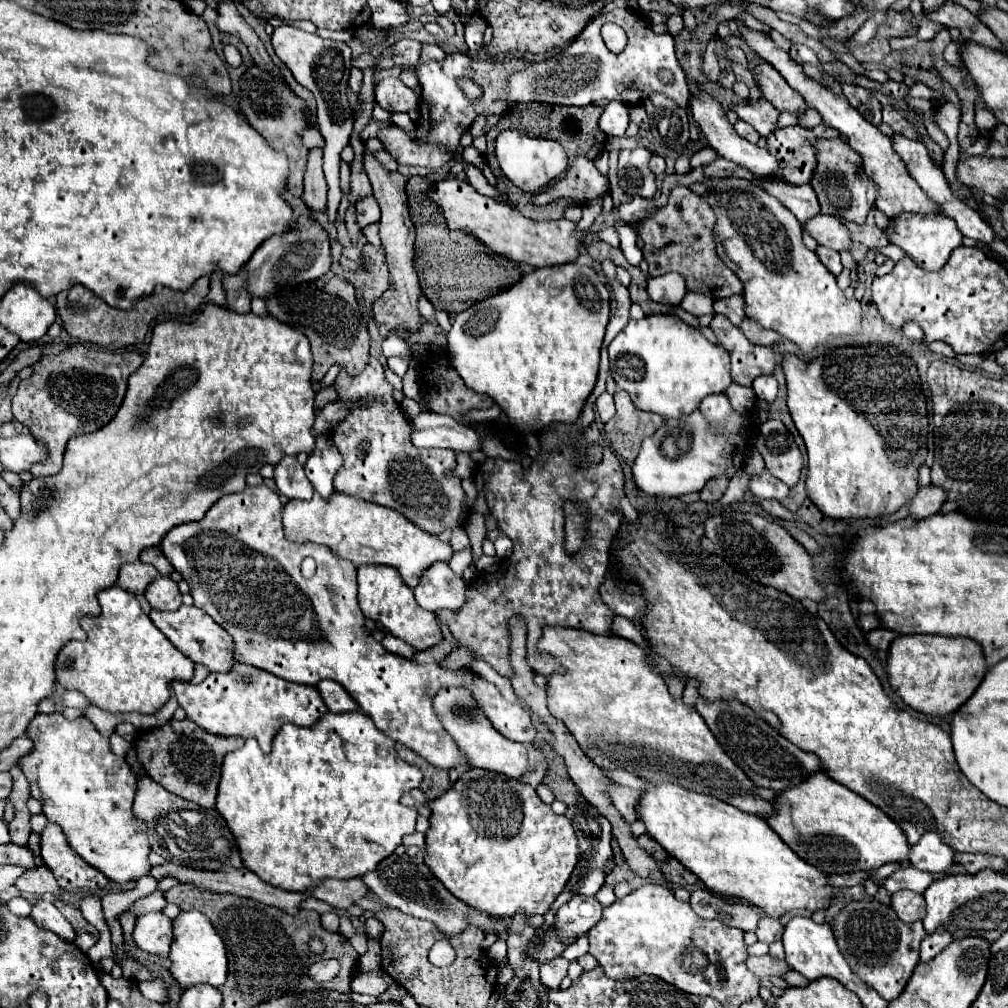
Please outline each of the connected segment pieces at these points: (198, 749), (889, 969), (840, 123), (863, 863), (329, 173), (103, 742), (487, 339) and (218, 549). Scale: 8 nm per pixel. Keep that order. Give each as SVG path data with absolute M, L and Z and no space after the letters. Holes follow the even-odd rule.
M171 719L163 727L141 731L135 739L135 751L137 751L137 759L143 763L147 775L153 781L161 783L173 795L179 795L205 809L211 809L215 807L223 757L239 749L243 743L245 739L241 737L219 737L207 733L191 719L183 719L183 721Z
M877 901L849 903L835 917L833 933L853 973L887 1001L897 999L905 989L915 965L919 963L919 945L927 935L921 921L903 923L889 905Z
M743 29L741 31L741 37L745 39L745 43L761 57L765 59L767 63L771 63L783 77L785 81L795 89L799 91L807 105L813 109L817 109L821 115L823 115L823 123L827 123L829 127L837 129L841 135L845 135L849 139L849 145L861 153L863 157L863 169L867 173L867 177L871 181L875 181L879 185L879 199L877 199L877 209L883 211L887 217L895 217L899 213L921 213L921 215L927 215L927 213L933 213L937 211L937 205L933 205L933 201L927 199L925 193L921 193L921 187L917 185L917 181L913 181L913 177L909 177L907 173L907 167L903 165L903 161L899 159L897 153L893 153L893 147L891 147L891 139L887 135L883 135L875 125L871 125L869 121L865 121L861 117L861 113L849 105L849 101L845 99L845 95L841 93L841 97L833 97L833 93L829 93L829 89L825 89L821 83L813 81L811 77L805 75L803 67L793 61L789 57L787 51L775 47L773 39L767 35L767 33L759 33L759 31L751 31L751 29Z
M823 771L809 775L803 783L783 789L775 801L773 815L765 817L771 829L807 863L827 875L871 871L885 863L907 863L909 845L905 833L879 807L827 777Z
M291 25L277 27L271 35L271 43L273 43L277 57L289 67L289 71L293 73L297 83L301 83L303 87L307 87L315 95L317 129L321 131L321 135L325 139L323 171L325 171L325 179L329 185L327 215L333 221L337 215L337 207L341 203L341 197L343 197L343 193L339 189L339 163L341 163L339 153L343 151L345 145L349 145L349 135L353 131L353 109L347 103L347 95L345 95L347 79L349 79L349 71L351 71L351 49L347 47L347 43L321 39L319 35L305 33L301 29L291 27Z
M37 713L27 727L27 735L33 739L33 749L19 761L19 767L29 779L31 795L43 803L43 815L63 829L69 847L89 865L99 869L107 879L121 885L149 873L147 855L151 853L151 847L147 843L145 825L131 811L137 779L127 761L113 755L109 739L103 737L87 717L69 721L63 713Z
M565 263L565 265L555 265L555 267L543 267L543 269L535 269L531 273L525 273L521 277L521 281L517 281L513 287L491 295L483 301L479 301L477 305L471 305L469 309L461 311L449 333L447 333L447 341L449 341L449 359L451 365L457 369L457 373L461 375L461 379L465 381L465 385L477 393L485 393L489 397L493 397L493 401L507 413L509 421L513 425L527 425L535 431L551 425L551 423L575 423L583 403L587 401L589 393L595 387L597 381L597 371L599 371L599 353L601 353L603 345L603 337L605 337L605 327L609 323L609 289L605 285L605 279L599 277L591 267L587 265L579 265L579 263Z
M267 485L247 487L243 493L221 497L201 521L173 527L161 541L165 557L171 561L175 571L179 571L189 583L193 591L191 597L195 601L193 605L205 611L233 637L235 657L239 663L259 667L281 679L303 685L317 685L319 679L333 679L341 683L347 693L359 703L359 707L373 719L377 729L381 729L393 741L403 743L417 755L425 757L437 769L469 767L461 757L455 741L441 727L437 715L433 713L431 701L441 687L451 685L471 689L477 697L477 703L481 703L487 719L507 739L519 743L531 743L535 739L535 727L529 713L519 703L505 701L493 683L477 677L467 669L445 671L437 663L417 665L411 659L385 651L385 647L365 631L365 615L361 613L357 603L355 567L349 561L335 557L335 553L331 553L323 545L297 545L287 541L283 533L281 511L283 505L273 489L269 489ZM305 557L313 557L317 561L317 573L311 579L305 579L301 575L301 561Z

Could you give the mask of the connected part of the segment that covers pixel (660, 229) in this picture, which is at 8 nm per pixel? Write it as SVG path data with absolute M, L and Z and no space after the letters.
M683 185L675 187L669 193L667 205L651 213L639 227L639 235L645 241L643 255L649 263L649 275L657 277L671 271L681 273L689 291L707 295L711 299L723 299L741 293L743 283L715 253L713 231L715 215L713 209L705 203L705 197L695 195L689 187Z

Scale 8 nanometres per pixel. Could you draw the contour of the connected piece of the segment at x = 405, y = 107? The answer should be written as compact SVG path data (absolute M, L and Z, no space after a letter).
M395 77L381 79L375 85L375 99L389 113L407 113L419 105L419 97L413 93L413 89Z

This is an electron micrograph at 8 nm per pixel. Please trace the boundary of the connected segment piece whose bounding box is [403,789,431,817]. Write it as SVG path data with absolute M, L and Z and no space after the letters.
M411 789L411 791L403 797L403 803L415 807L417 813L423 815L423 817L429 817L429 813L431 813L431 811L427 809L427 797L421 793L421 789Z

